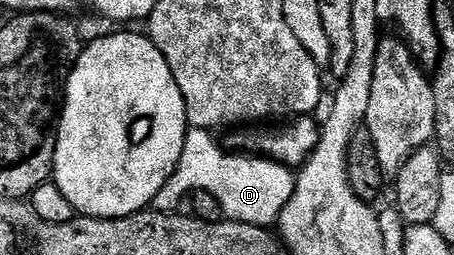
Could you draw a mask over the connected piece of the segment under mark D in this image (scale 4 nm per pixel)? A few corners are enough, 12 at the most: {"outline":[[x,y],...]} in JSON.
{"outline":[[190,128],[160,212],[208,190],[223,217],[270,226],[295,173]]}

